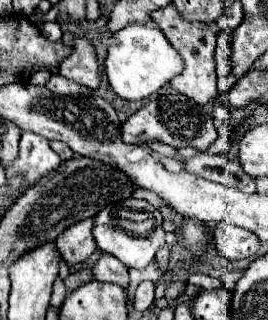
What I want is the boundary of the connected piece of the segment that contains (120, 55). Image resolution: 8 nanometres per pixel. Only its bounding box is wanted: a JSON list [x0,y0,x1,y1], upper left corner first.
[105,23,183,101]

